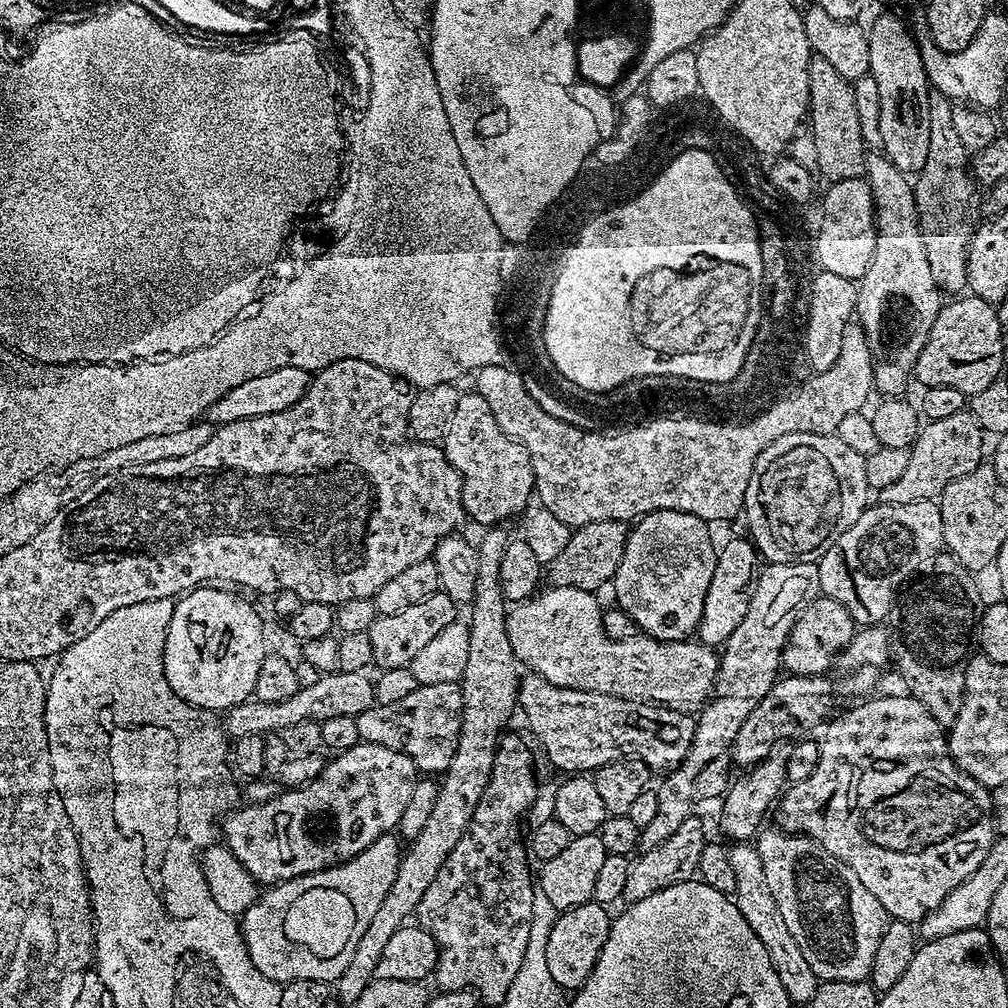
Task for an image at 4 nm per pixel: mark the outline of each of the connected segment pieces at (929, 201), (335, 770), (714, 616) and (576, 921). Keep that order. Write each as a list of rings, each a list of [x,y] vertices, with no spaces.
[[[929,87],[928,149],[923,166],[914,176],[922,246],[926,246],[926,259],[930,261],[930,270],[937,285],[945,293],[952,292],[948,294],[959,293],[968,282],[966,278],[966,254],[970,235],[968,203],[972,200],[972,187],[974,187],[970,171],[970,153],[962,146],[958,134],[954,131],[953,107],[953,101],[946,94]]]
[[[361,742],[344,752],[335,753],[331,758],[333,760],[321,770],[317,780],[309,779],[297,788],[281,791],[281,796],[265,804],[252,804],[241,812],[229,811],[223,817],[222,840],[224,836],[228,843],[227,851],[238,858],[238,862],[242,862],[245,870],[261,885],[279,884],[282,880],[317,872],[329,864],[341,864],[399,825],[410,790],[414,790],[414,782],[418,778],[418,769],[405,752]]]
[[[751,539],[728,540],[719,545],[714,566],[714,578],[710,578],[710,590],[706,590],[706,602],[702,606],[702,618],[698,629],[701,644],[722,646],[734,634],[738,622],[746,618],[750,598],[756,589],[758,575],[758,553]]]
[[[589,902],[579,904],[557,915],[550,938],[546,938],[546,967],[550,970],[550,978],[558,982],[565,990],[581,988],[606,944],[606,938],[612,929],[613,917],[608,916],[609,909],[603,904]]]

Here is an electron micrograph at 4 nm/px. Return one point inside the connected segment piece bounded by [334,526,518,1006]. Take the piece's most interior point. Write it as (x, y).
(489, 686)

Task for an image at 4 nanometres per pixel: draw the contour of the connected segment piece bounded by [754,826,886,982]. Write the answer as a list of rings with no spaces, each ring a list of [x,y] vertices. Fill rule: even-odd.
[[[780,826],[775,827],[765,827],[755,837],[754,847],[758,858],[762,858],[762,870],[766,870],[766,882],[770,882],[774,902],[778,902],[782,919],[786,921],[790,934],[794,934],[794,942],[798,942],[806,962],[810,962],[814,974],[821,981],[868,980],[874,966],[874,954],[878,951],[878,938],[882,938],[886,923],[882,902],[878,902],[878,898],[874,898],[874,894],[862,886],[858,874],[854,874],[846,862],[834,858],[834,854],[824,849],[817,840]]]

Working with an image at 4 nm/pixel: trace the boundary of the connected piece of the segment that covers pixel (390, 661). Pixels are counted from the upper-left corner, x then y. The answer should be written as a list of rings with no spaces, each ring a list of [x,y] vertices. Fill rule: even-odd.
[[[437,590],[422,598],[422,602],[414,602],[414,606],[398,610],[398,614],[377,615],[376,621],[367,630],[372,643],[372,664],[380,670],[409,667],[414,654],[418,654],[418,650],[422,650],[422,646],[426,646],[434,634],[442,634],[446,626],[457,623],[456,608],[457,601],[442,590]]]

